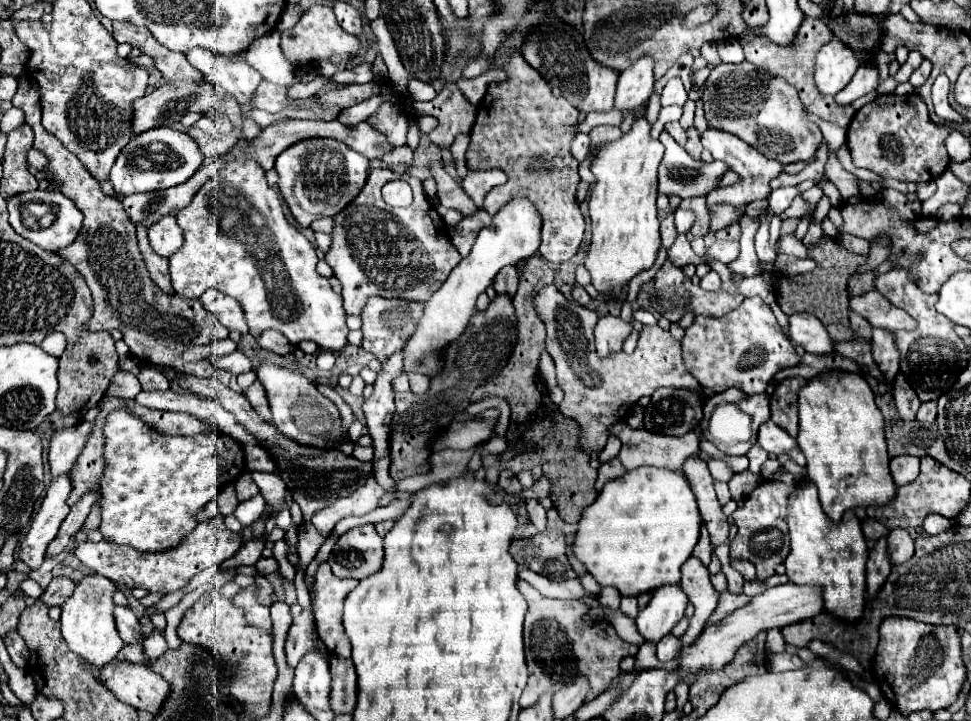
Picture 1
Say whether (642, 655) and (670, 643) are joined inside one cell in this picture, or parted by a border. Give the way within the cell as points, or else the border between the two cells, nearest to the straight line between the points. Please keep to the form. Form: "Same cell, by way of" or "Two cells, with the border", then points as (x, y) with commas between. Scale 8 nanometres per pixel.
Two cells, with the border (657, 644), (656, 655), (657, 660), (659, 662), (672, 662), (675, 656), (679, 652), (681, 652)

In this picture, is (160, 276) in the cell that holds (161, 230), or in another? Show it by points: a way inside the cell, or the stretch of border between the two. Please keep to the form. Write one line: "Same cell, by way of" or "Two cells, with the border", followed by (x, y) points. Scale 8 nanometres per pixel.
Two cells, with the border (148, 228), (148, 237), (151, 248), (156, 253), (158, 253), (159, 256), (169, 258)

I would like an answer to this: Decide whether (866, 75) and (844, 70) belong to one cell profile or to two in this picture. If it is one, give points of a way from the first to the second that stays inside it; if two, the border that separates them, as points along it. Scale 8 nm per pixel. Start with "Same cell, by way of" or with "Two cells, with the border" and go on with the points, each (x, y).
Two cells, with the border (833, 96), (836, 96), (848, 85), (859, 69), (860, 63)

